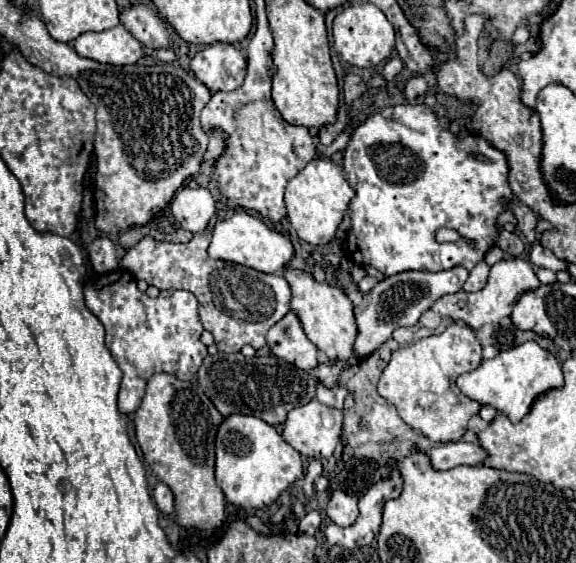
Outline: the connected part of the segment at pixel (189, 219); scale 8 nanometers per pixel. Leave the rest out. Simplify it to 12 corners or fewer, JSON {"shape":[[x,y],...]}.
{"shape":[[182,187],[170,209],[182,229],[198,233],[216,213],[208,189]]}

